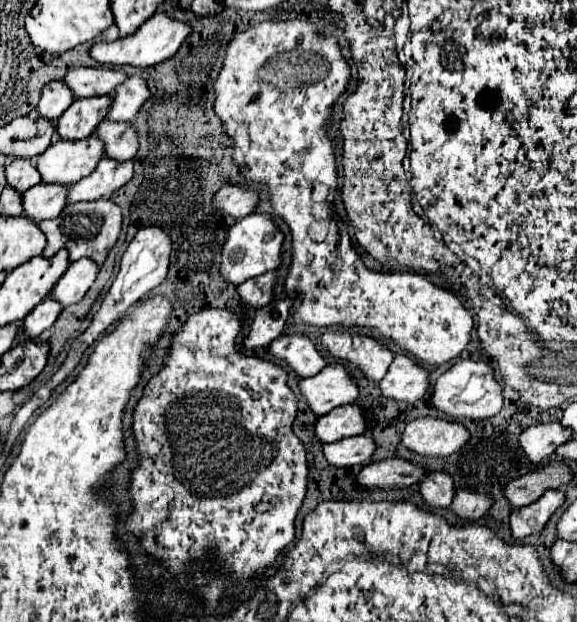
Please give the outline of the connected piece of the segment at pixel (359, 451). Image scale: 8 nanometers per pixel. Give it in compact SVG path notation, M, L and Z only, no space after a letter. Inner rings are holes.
M368 434L344 438L344 440L332 442L332 444L324 444L326 460L338 468L364 464L370 460L374 450L376 450L376 442Z

